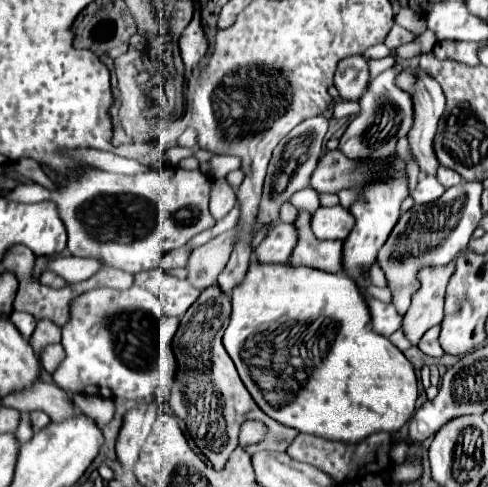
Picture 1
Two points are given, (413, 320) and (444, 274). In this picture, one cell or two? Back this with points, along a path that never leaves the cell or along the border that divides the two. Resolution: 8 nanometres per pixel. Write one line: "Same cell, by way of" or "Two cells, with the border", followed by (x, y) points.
Same cell, by way of (423, 297)

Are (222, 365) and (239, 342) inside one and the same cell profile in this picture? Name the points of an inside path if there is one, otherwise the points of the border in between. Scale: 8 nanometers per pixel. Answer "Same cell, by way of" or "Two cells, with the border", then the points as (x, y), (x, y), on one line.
Two cells, with the border (231, 315), (222, 337), (222, 343), (228, 355), (232, 358), (240, 379), (246, 386), (247, 392), (250, 393), (258, 407)

